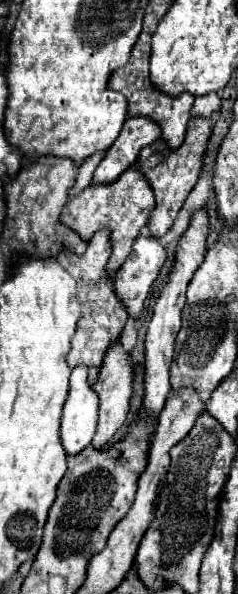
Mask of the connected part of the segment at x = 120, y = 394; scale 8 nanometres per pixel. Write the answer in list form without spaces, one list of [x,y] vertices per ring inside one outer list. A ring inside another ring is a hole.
[[[115,342],[109,346],[105,358],[103,358],[103,368],[99,372],[99,378],[95,382],[95,392],[99,394],[99,424],[97,424],[97,432],[93,436],[93,446],[95,448],[103,448],[111,436],[123,426],[127,414],[129,414],[129,400],[131,400],[131,394],[133,394],[133,372],[135,366],[133,366],[133,360],[131,360],[131,354],[123,348],[121,342]]]

